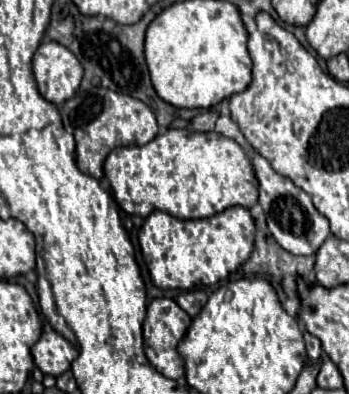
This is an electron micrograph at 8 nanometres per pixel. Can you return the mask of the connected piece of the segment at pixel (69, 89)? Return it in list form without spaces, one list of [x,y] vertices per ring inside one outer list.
[[[45,40],[33,56],[33,76],[45,100],[63,104],[77,92],[83,78],[83,68],[65,46]]]

